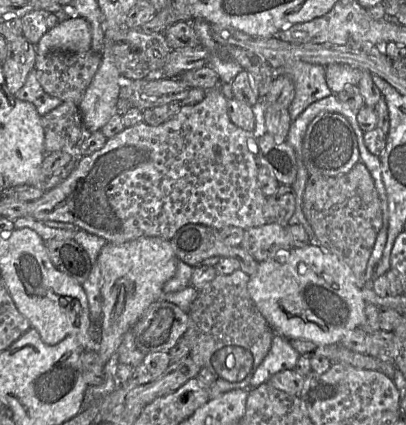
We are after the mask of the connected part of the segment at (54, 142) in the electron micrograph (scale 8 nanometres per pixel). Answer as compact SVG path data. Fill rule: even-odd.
M63 101L42 116L42 125L45 133L46 154L62 150L69 152L73 159L80 160L80 144L84 139L84 126L77 104Z

